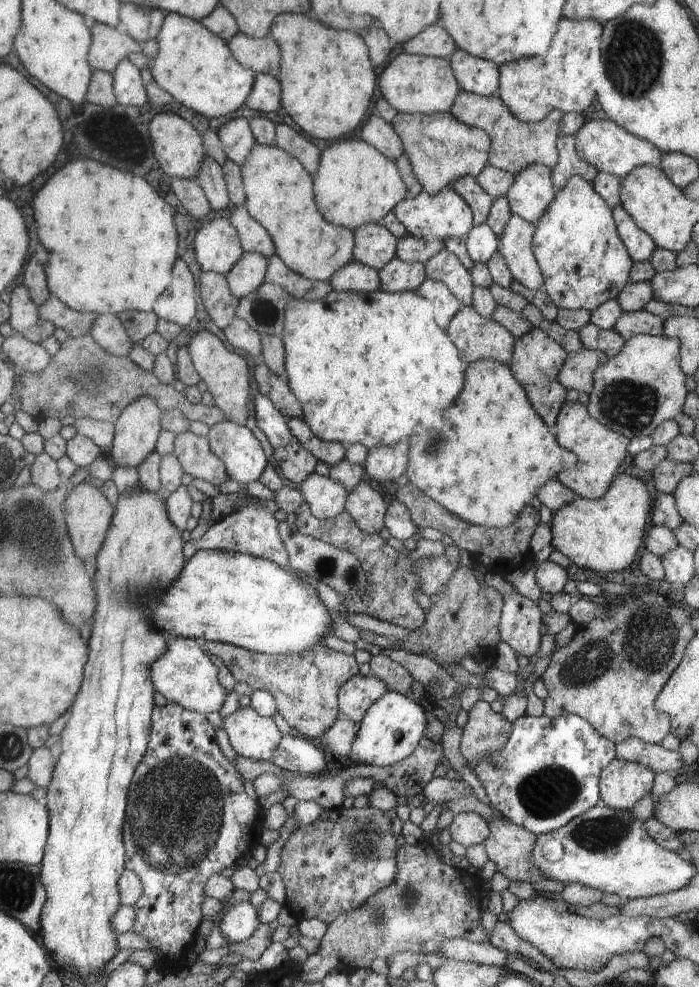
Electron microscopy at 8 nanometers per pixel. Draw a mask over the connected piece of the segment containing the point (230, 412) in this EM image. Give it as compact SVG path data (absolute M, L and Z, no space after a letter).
M210 331L195 332L187 347L196 372L206 382L207 390L214 397L215 405L224 412L226 420L245 425L250 406L250 368L246 360L228 350Z

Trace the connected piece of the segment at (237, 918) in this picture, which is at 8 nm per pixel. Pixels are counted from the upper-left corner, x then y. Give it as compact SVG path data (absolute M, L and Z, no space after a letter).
M242 901L232 905L216 928L225 936L228 946L250 938L259 925L258 910L250 901Z

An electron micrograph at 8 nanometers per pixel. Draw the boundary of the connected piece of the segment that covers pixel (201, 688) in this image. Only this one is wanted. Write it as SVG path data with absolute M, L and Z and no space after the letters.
M170 636L167 640L167 649L151 664L152 682L168 703L178 703L205 715L218 713L228 693L216 678L218 668L212 664L210 656L196 644L196 641L188 640L188 637Z

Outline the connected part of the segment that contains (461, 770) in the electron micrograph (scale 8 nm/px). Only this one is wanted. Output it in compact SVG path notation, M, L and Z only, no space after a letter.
M455 726L449 729L444 727L440 742L442 745L443 757L448 759L452 769L457 773L458 777L466 781L467 784L472 787L476 799L480 803L489 805L490 800L488 800L488 795L484 790L484 786L482 786L482 782L480 782L476 774L464 763L466 759L461 754L459 748L462 734L463 728Z

